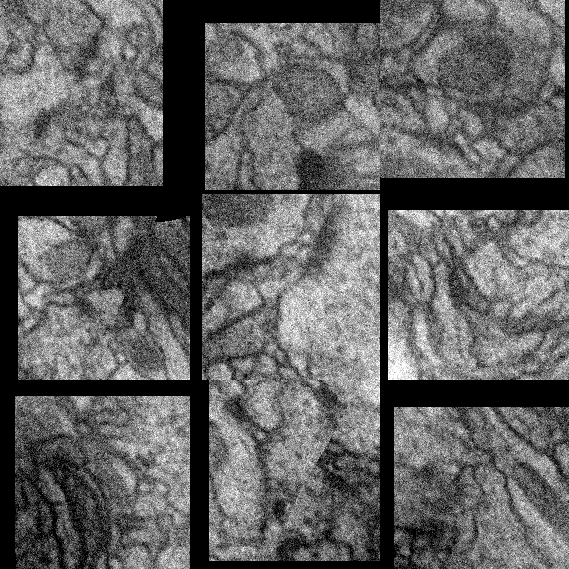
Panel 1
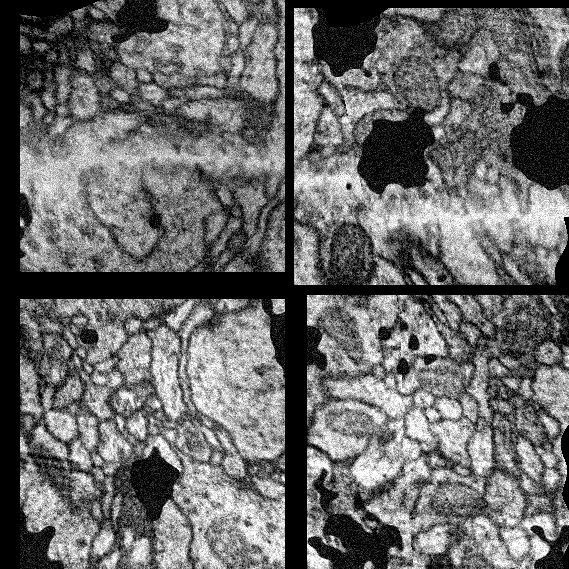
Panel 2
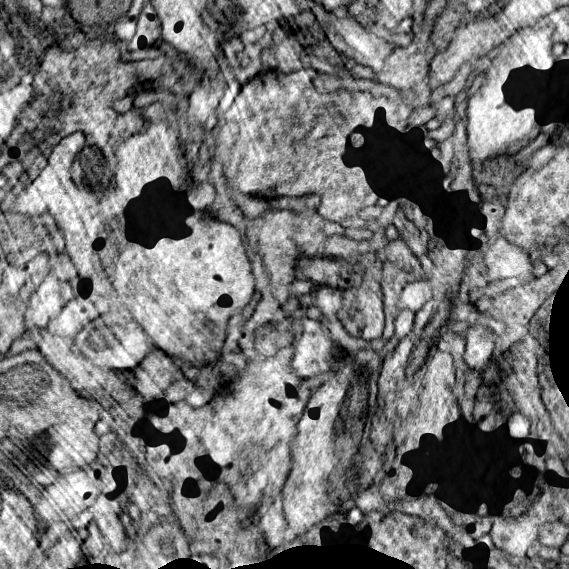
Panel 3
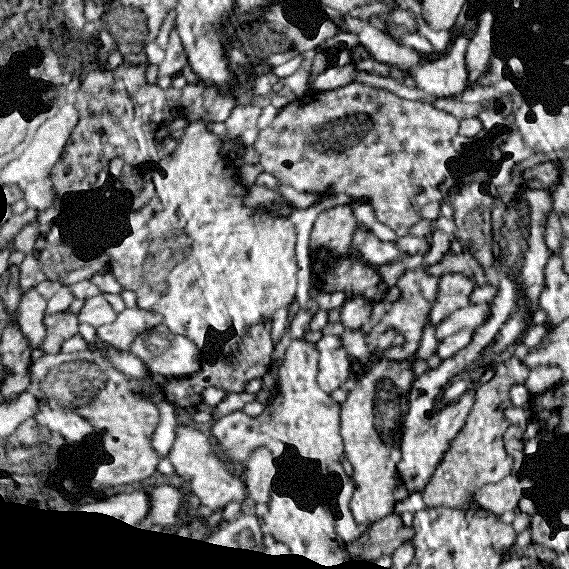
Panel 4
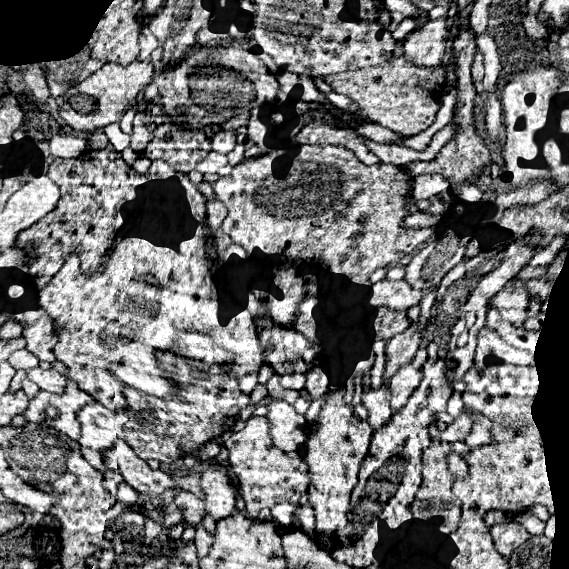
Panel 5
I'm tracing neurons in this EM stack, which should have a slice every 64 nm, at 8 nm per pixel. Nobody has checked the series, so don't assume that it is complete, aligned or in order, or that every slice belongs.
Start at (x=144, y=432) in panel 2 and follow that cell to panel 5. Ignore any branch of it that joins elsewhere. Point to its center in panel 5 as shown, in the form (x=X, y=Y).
(x=317, y=382)

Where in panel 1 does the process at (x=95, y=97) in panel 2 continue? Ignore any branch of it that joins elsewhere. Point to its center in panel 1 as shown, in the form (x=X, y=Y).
(x=480, y=263)

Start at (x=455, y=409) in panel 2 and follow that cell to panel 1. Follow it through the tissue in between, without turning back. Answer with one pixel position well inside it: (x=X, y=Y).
(x=90, y=167)

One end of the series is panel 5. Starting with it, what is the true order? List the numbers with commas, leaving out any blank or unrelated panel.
5, 1, 4, 3, 2

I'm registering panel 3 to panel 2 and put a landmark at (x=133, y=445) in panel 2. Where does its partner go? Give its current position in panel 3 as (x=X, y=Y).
(x=346, y=325)

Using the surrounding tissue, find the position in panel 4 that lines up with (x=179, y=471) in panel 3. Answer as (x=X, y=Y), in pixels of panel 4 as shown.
(x=250, y=468)

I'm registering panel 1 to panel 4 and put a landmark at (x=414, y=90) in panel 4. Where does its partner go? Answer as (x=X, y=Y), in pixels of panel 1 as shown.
(x=531, y=360)

